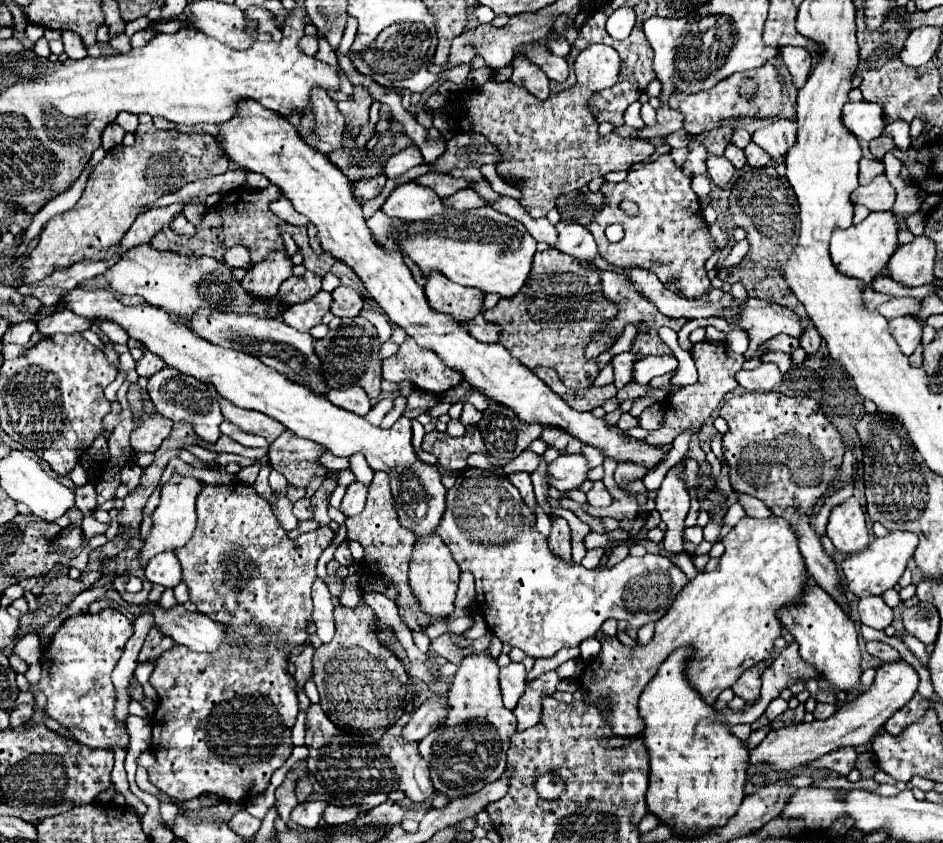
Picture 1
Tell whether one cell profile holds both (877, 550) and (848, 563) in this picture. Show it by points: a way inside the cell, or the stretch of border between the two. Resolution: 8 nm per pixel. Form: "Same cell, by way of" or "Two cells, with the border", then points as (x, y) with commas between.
Same cell, by way of (864, 563)

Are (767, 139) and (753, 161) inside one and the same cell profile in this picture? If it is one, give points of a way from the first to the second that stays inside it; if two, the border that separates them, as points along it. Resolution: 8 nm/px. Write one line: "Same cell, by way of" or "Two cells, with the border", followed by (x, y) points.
Two cells, with the border (752, 142), (756, 143), (756, 145), (759, 145), (762, 149), (764, 149), (766, 153), (768, 153), (768, 155), (770, 155), (771, 162), (773, 164)

